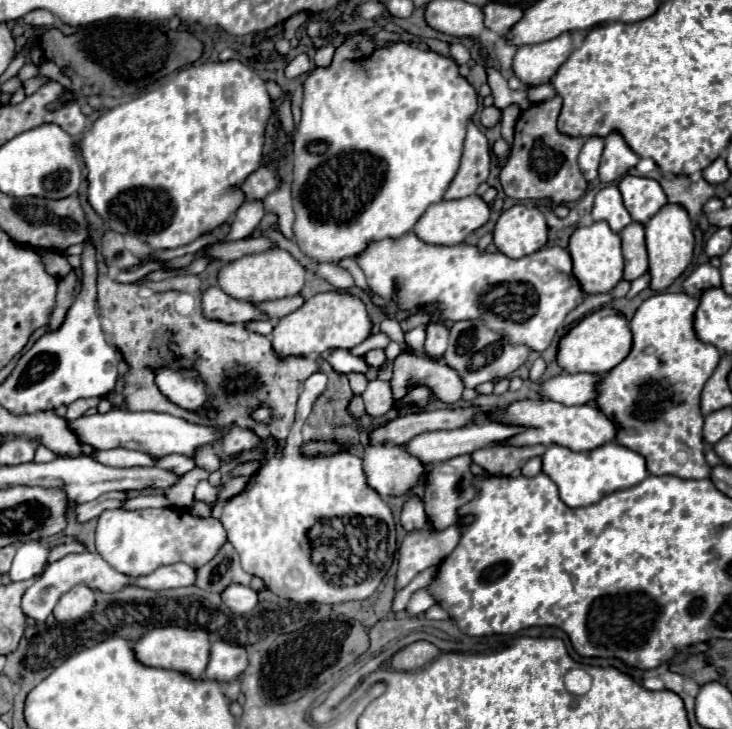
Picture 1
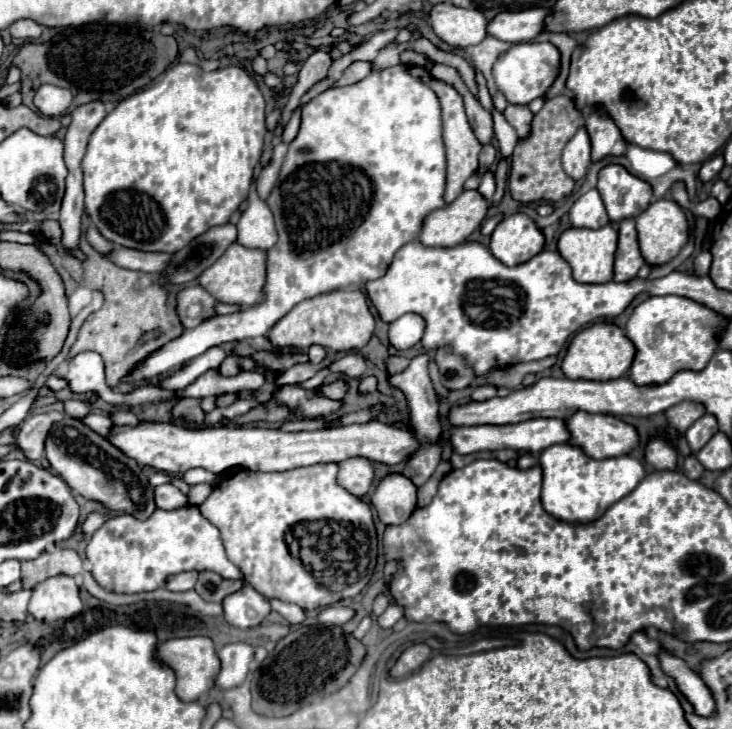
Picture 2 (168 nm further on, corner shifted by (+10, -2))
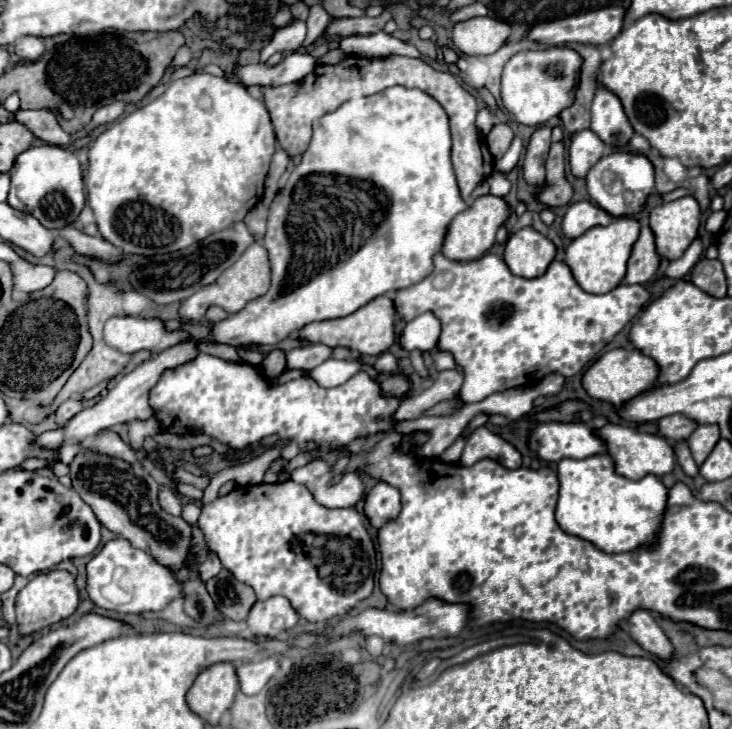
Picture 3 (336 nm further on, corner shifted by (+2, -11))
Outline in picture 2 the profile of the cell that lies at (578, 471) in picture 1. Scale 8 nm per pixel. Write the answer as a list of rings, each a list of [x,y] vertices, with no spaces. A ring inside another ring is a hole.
[[[562,443],[552,445],[540,453],[540,467],[544,475],[542,503],[556,519],[570,523],[588,523],[598,519],[612,503],[628,495],[646,475],[644,463],[634,455],[620,455],[608,459],[592,459],[582,449]]]

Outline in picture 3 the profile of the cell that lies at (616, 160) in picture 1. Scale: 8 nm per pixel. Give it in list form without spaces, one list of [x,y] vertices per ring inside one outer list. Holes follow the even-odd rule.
[[[598,84],[594,100],[592,100],[592,130],[598,134],[602,142],[606,142],[612,148],[626,146],[628,140],[634,134],[634,128],[630,126],[620,98]]]

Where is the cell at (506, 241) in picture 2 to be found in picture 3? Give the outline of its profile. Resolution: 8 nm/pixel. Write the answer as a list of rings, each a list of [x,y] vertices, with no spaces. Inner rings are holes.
[[[522,228],[516,234],[512,234],[504,250],[504,260],[510,272],[522,278],[542,276],[548,270],[554,256],[556,246],[534,228]]]

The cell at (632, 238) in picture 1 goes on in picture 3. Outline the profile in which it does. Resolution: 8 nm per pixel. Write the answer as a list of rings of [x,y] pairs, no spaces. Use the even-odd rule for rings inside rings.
[[[642,220],[642,232],[628,260],[628,272],[626,272],[624,282],[626,284],[646,284],[650,278],[656,276],[658,266],[660,266],[660,254],[656,250],[654,232],[646,224],[646,220]]]

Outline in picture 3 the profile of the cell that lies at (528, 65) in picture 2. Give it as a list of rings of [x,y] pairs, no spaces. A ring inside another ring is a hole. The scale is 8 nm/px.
[[[548,46],[540,50],[522,50],[514,54],[502,72],[504,108],[526,126],[544,126],[564,108],[574,104],[582,56],[566,46]]]

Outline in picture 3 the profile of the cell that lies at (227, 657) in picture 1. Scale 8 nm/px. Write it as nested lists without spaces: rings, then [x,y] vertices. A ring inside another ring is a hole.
[[[276,656],[238,664],[236,672],[240,678],[240,690],[246,694],[258,694],[278,670],[280,670],[280,660]]]

